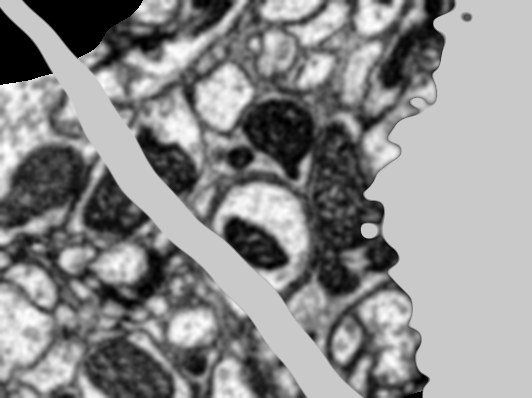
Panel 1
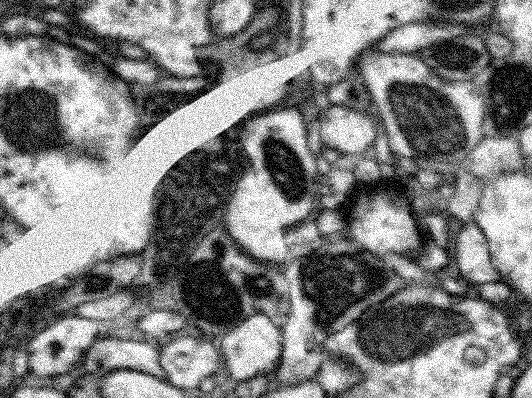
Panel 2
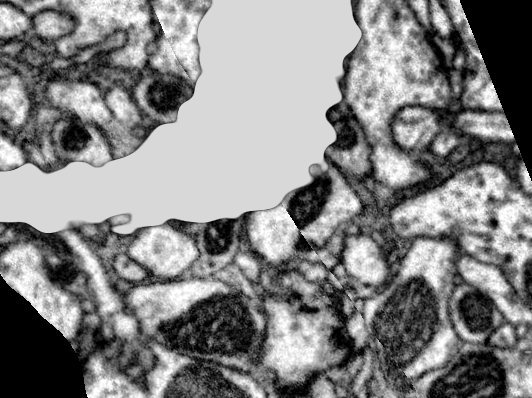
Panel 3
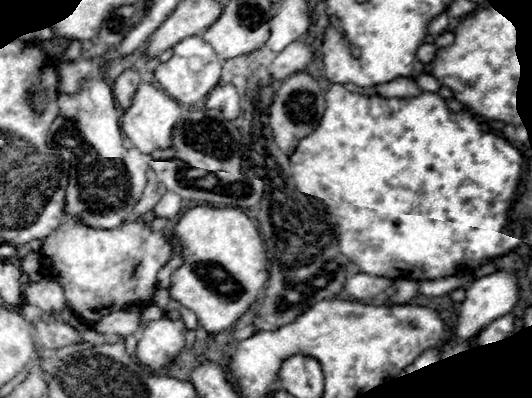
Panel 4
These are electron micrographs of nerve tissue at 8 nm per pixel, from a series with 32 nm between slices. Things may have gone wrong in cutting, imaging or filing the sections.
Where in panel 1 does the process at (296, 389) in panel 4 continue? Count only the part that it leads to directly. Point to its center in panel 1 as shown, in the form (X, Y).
(348, 338)

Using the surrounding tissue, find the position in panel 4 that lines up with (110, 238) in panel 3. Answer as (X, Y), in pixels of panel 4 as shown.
(154, 62)

